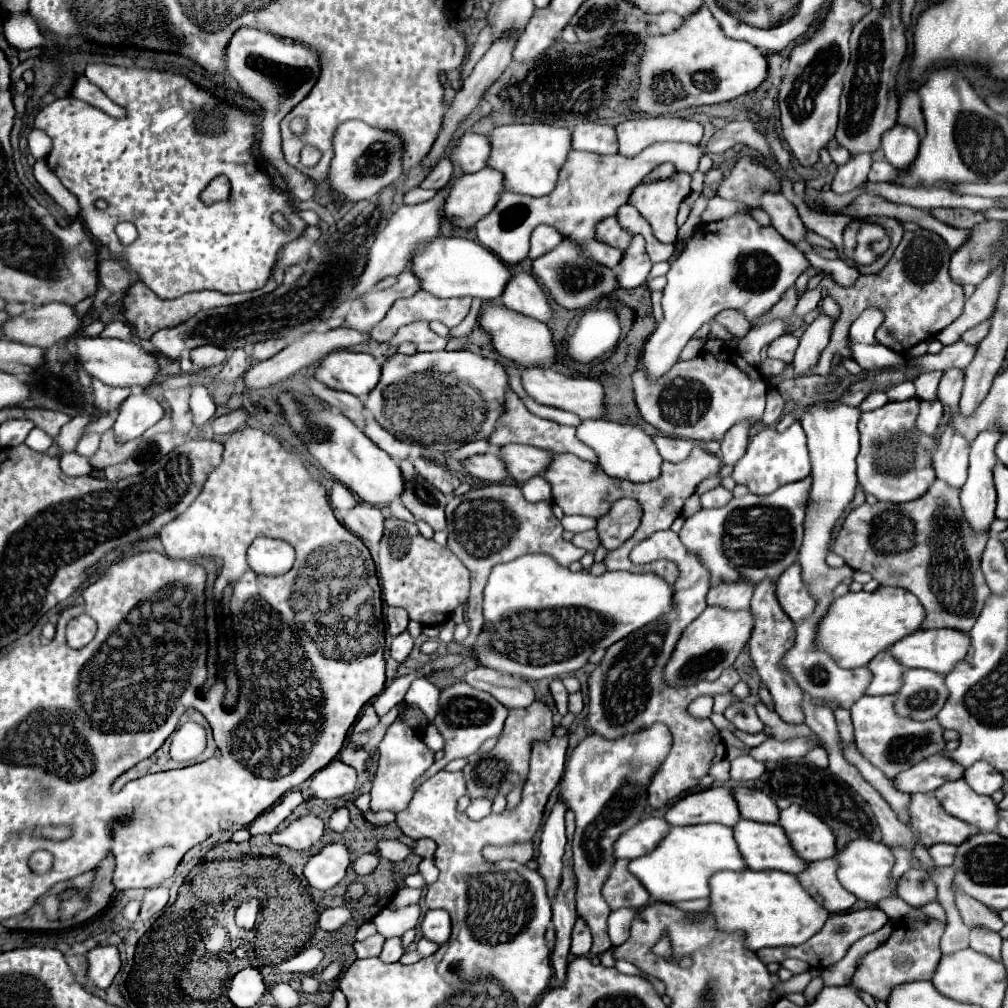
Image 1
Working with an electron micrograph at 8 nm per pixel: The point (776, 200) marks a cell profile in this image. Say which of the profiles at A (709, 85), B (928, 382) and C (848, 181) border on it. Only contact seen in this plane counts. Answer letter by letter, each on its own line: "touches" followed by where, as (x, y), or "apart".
A: apart
B: apart
C: apart

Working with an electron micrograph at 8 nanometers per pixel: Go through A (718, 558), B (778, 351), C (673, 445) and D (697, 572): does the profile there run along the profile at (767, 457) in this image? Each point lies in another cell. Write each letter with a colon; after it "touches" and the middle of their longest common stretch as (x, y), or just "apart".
A: touches (778, 487)
B: apart
C: apart
D: apart

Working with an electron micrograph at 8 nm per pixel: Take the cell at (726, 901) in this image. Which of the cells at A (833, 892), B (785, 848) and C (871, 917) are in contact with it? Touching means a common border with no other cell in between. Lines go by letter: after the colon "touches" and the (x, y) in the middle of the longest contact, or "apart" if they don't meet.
A: touches (812, 895)
B: touches (772, 869)
C: touches (797, 944)

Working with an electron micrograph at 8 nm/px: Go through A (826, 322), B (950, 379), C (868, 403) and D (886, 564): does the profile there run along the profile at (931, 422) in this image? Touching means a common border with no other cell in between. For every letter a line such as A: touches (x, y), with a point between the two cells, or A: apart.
A: apart
B: touches (942, 404)
C: apart
D: apart

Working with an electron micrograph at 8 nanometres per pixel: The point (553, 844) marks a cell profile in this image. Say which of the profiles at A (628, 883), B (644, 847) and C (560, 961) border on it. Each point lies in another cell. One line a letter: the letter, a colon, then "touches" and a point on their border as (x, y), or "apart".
A: apart
B: apart
C: touches (563, 857)

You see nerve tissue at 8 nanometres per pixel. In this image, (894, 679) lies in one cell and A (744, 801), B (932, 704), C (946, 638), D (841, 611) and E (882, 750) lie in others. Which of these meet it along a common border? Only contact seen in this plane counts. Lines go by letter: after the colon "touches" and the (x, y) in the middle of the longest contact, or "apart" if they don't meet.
A: apart
B: touches (902, 681)
C: touches (897, 659)
D: touches (876, 655)
E: touches (880, 695)

